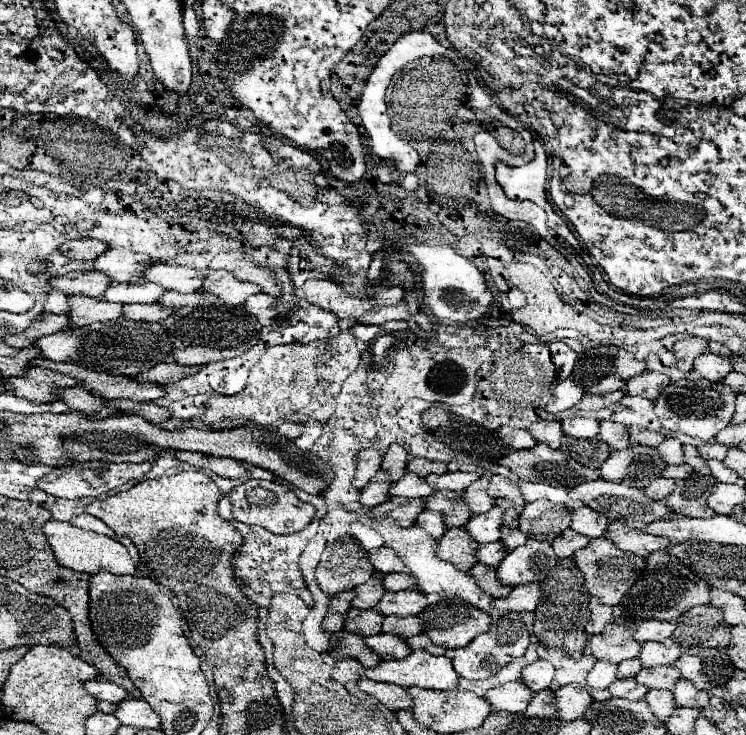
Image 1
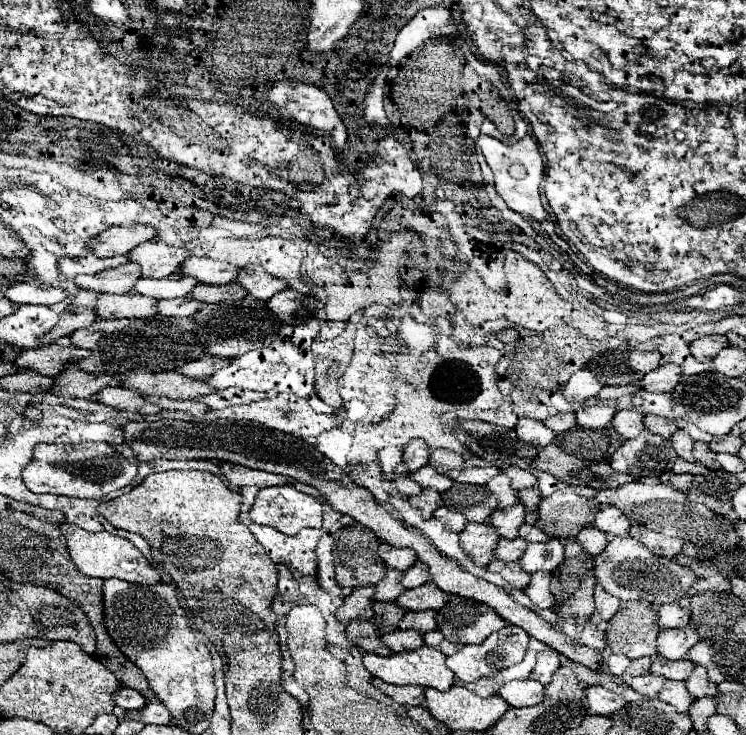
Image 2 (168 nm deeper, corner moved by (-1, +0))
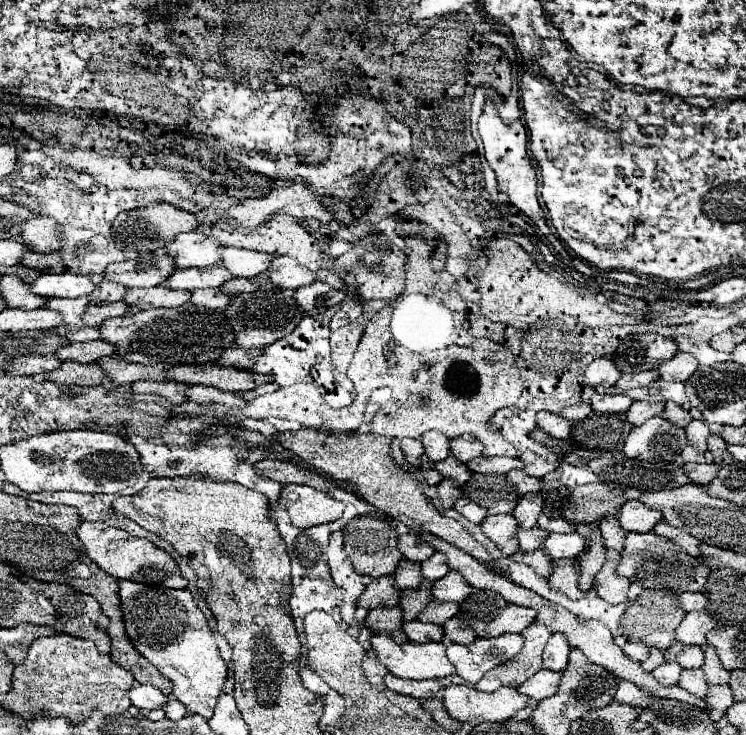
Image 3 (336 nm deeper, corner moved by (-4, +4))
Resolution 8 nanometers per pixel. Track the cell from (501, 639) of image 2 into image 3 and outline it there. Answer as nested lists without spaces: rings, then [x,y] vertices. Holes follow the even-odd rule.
[[[506,633],[494,639],[480,637],[470,645],[448,643],[446,655],[454,663],[456,673],[468,683],[478,683],[486,671],[510,661],[524,645],[524,637]]]

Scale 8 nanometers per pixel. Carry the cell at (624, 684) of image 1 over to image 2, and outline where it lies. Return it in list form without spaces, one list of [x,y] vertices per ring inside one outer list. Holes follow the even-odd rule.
[[[639,675],[629,679],[629,687],[643,697],[657,697],[663,683],[665,683],[665,677],[657,677],[657,675]]]

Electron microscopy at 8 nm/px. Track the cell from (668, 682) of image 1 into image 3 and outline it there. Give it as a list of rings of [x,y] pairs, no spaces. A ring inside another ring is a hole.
[[[674,643],[670,649],[664,651],[666,661],[676,661],[680,663],[684,669],[696,669],[702,667],[704,661],[704,649],[702,647],[694,647],[694,645],[682,645],[682,643]]]

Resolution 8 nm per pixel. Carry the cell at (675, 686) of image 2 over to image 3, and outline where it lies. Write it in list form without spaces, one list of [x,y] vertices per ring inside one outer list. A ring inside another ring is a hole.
[[[702,667],[692,669],[692,671],[684,671],[678,685],[684,687],[684,689],[688,689],[690,693],[694,693],[696,697],[706,697],[706,691],[708,691],[708,683],[704,679]]]

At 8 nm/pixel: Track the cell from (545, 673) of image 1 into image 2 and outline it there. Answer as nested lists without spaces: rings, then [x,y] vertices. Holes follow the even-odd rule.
[[[541,651],[537,653],[537,663],[531,671],[531,677],[543,685],[547,685],[551,681],[551,675],[559,669],[561,661],[559,661],[559,655],[557,651]]]

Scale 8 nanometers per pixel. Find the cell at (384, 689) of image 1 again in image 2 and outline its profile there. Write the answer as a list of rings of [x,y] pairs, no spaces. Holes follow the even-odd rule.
[[[373,679],[373,685],[377,689],[381,689],[387,697],[391,697],[393,701],[397,701],[403,707],[411,707],[411,705],[423,705],[425,697],[423,697],[423,687],[419,685],[407,685],[407,687],[397,687],[397,685],[389,685],[381,679]]]

